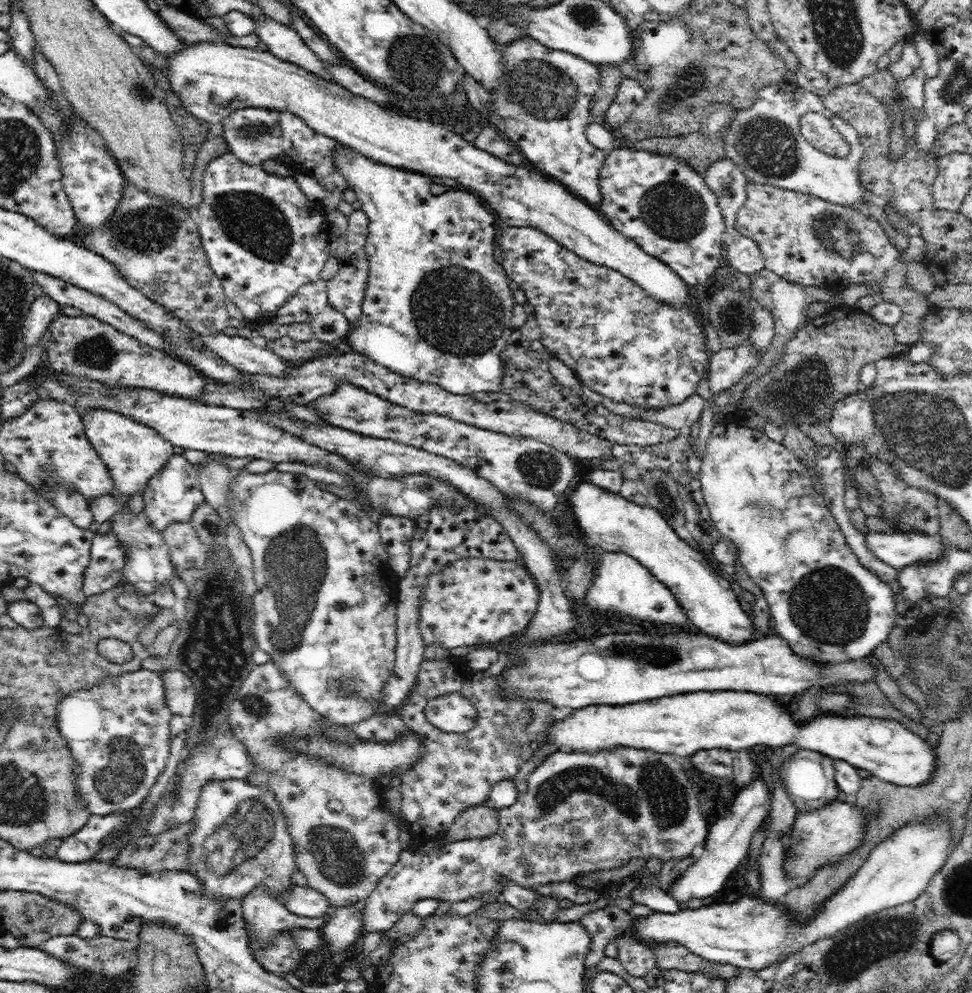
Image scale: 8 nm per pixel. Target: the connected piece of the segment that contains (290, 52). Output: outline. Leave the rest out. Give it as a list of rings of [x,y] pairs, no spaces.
[[[264,13],[255,21],[255,34],[268,46],[268,51],[280,60],[291,62],[308,72],[332,82],[332,75],[325,62],[302,40],[296,30],[266,17]]]

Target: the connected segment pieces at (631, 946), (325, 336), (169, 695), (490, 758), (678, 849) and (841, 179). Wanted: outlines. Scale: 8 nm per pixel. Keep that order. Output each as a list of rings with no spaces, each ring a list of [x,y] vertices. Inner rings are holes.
[[[621,935],[615,939],[615,944],[618,947],[617,959],[632,976],[644,977],[649,970],[657,966],[654,951],[649,944],[635,940],[631,936]]]
[[[326,306],[310,323],[314,338],[323,343],[345,339],[352,326],[346,316],[332,306]]]
[[[164,670],[160,673],[164,679],[164,695],[170,711],[187,720],[192,718],[197,705],[196,689],[192,681],[182,671]]]
[[[447,657],[446,659],[422,660],[416,684],[414,684],[412,692],[398,712],[398,716],[406,723],[406,727],[412,730],[423,744],[420,758],[410,769],[399,776],[402,780],[402,784],[398,788],[402,797],[400,808],[405,816],[404,823],[412,840],[427,843],[443,840],[450,830],[454,818],[457,818],[462,810],[478,804],[485,804],[494,784],[502,780],[513,780],[521,766],[546,744],[548,730],[560,713],[549,703],[542,704],[536,699],[526,700],[522,699],[521,696],[514,696],[514,700],[508,699],[501,692],[502,681],[503,673],[499,676],[485,676],[484,670],[472,670],[460,658]],[[450,692],[462,693],[478,712],[478,722],[468,732],[461,734],[442,732],[435,728],[433,724],[427,722],[425,718],[424,708],[426,708],[430,696],[444,695]]]
[[[617,747],[616,749],[610,751],[601,751],[598,753],[588,753],[588,752],[578,752],[578,751],[556,751],[553,754],[548,755],[543,763],[538,766],[531,774],[527,776],[528,778],[528,789],[525,794],[517,798],[517,801],[514,804],[511,804],[509,807],[499,809],[499,824],[498,830],[494,836],[490,836],[490,838],[472,838],[472,840],[460,840],[457,842],[452,842],[451,844],[444,845],[442,847],[438,847],[432,850],[429,854],[420,854],[420,852],[410,852],[410,850],[403,850],[403,852],[399,855],[398,862],[394,863],[394,866],[379,880],[377,881],[376,888],[370,893],[370,896],[364,901],[364,926],[362,926],[362,934],[367,932],[382,932],[384,933],[387,930],[392,928],[393,924],[396,924],[406,912],[412,910],[412,906],[418,902],[418,900],[424,899],[436,899],[444,902],[460,902],[460,900],[468,900],[468,898],[474,898],[474,896],[489,896],[489,900],[491,902],[495,902],[496,900],[501,900],[500,885],[498,885],[498,880],[503,880],[501,884],[504,884],[506,880],[509,882],[513,882],[514,884],[518,884],[524,887],[531,886],[540,886],[540,884],[548,884],[549,882],[571,882],[573,883],[576,878],[580,878],[580,876],[588,876],[588,874],[592,874],[592,872],[596,872],[597,870],[614,870],[614,868],[620,868],[622,866],[626,866],[632,858],[658,858],[660,862],[668,862],[668,860],[676,860],[676,858],[686,858],[692,855],[692,851],[698,845],[704,846],[705,841],[707,840],[708,827],[709,822],[703,817],[702,812],[700,811],[700,805],[702,801],[701,794],[694,792],[694,784],[690,782],[690,772],[684,762],[679,762],[674,755],[670,754],[661,754],[654,753],[654,751],[650,750],[642,750],[642,749],[634,749],[630,747]],[[580,826],[580,834],[574,834],[574,830]]]
[[[787,77],[774,84],[762,86],[758,91],[756,100],[750,108],[738,110],[730,124],[724,130],[724,158],[728,157],[738,169],[742,170],[744,176],[752,183],[760,183],[763,185],[772,185],[786,190],[798,191],[807,195],[814,195],[822,200],[839,204],[840,206],[849,206],[855,208],[856,203],[862,204],[862,198],[870,197],[871,192],[860,185],[860,162],[862,162],[862,154],[864,147],[860,143],[858,133],[852,128],[850,123],[844,121],[838,115],[834,115],[828,108],[824,106],[822,97],[812,92],[805,91],[803,88],[792,84],[792,78]],[[807,112],[819,112],[830,122],[842,137],[850,144],[850,152],[846,158],[839,156],[830,156],[824,152],[820,152],[814,148],[801,133],[800,119]]]

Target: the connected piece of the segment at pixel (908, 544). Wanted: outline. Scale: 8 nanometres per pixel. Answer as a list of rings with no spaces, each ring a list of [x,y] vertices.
[[[872,532],[864,536],[866,545],[882,562],[900,570],[914,562],[932,562],[942,556],[941,535]]]

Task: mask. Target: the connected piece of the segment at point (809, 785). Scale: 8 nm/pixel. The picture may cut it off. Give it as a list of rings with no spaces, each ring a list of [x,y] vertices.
[[[799,749],[796,755],[790,756],[784,760],[785,764],[781,767],[780,777],[783,783],[783,788],[788,792],[790,801],[794,801],[794,806],[799,812],[810,812],[819,808],[827,807],[828,804],[833,803],[836,800],[842,799],[841,792],[838,789],[837,783],[835,782],[835,769],[834,759],[829,756],[822,755],[817,751],[810,751],[805,749]]]

